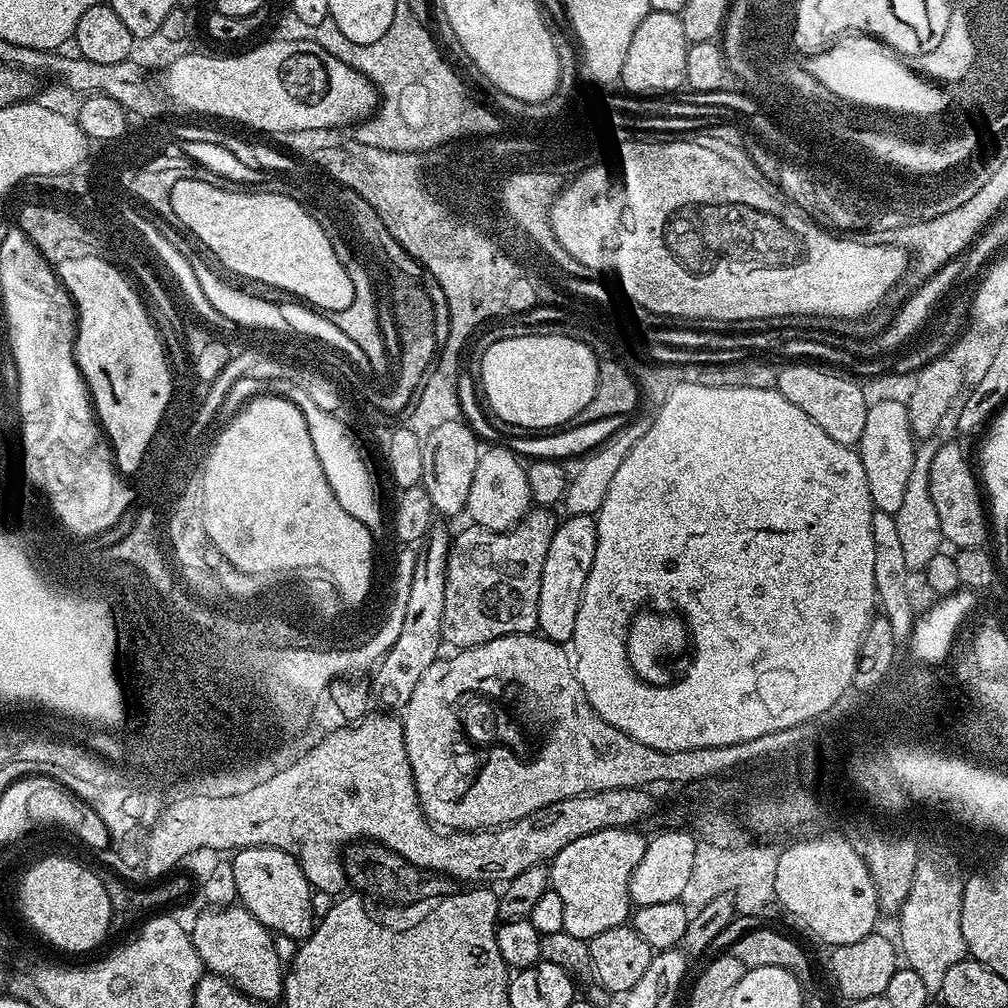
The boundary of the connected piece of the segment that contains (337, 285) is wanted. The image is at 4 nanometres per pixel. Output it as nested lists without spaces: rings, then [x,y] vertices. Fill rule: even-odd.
[[[193,178],[184,181],[174,182],[172,204],[176,207],[173,212],[174,217],[184,228],[189,228],[193,232],[195,239],[205,244],[218,256],[221,265],[231,271],[230,273],[237,276],[245,276],[248,279],[258,279],[261,282],[269,283],[272,286],[281,287],[282,290],[288,292],[293,297],[299,298],[301,301],[307,302],[313,309],[323,310],[325,313],[334,310],[343,310],[346,306],[350,306],[350,302],[354,302],[354,277],[346,274],[345,264],[338,262],[338,254],[334,254],[334,246],[330,246],[330,238],[326,238],[326,234],[322,230],[322,226],[307,212],[306,208],[295,200],[292,194],[283,196],[280,192],[266,192],[270,190],[236,190],[240,192],[231,192],[231,187],[222,186],[219,183],[207,184],[200,178]]]

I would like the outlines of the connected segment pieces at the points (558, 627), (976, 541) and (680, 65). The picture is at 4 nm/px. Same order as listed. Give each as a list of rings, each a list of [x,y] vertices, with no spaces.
[[[568,516],[557,523],[550,538],[550,550],[546,550],[546,562],[542,562],[542,582],[538,594],[539,635],[556,644],[567,645],[574,634],[574,622],[578,618],[580,595],[586,586],[590,566],[596,549],[596,521],[591,516]]]
[[[944,444],[941,446],[940,449],[935,449],[932,452],[932,461],[930,462],[930,474],[928,475],[930,478],[930,499],[934,502],[934,510],[938,510],[938,522],[940,523],[940,534],[941,537],[945,541],[948,540],[950,543],[953,544],[953,549],[959,550],[961,548],[984,548],[986,542],[984,539],[989,539],[990,536],[990,528],[989,525],[986,523],[986,504],[985,501],[982,499],[982,488],[981,485],[978,483],[978,476],[977,473],[974,471],[973,465],[972,468],[968,465],[968,460],[964,457],[964,452],[962,449],[959,448],[956,444]]]
[[[649,10],[646,18],[638,22],[634,38],[630,38],[630,50],[626,50],[626,62],[622,62],[619,83],[624,84],[628,94],[672,94],[675,88],[683,89],[686,78],[686,30],[675,12],[654,12]]]

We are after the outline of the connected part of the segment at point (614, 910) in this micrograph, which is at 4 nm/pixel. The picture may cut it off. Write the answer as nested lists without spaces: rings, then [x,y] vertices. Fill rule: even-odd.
[[[635,827],[611,828],[598,830],[594,834],[586,834],[586,838],[578,838],[578,842],[570,842],[566,850],[562,850],[550,862],[551,891],[562,898],[562,910],[566,915],[562,918],[564,931],[582,940],[593,940],[602,930],[610,930],[614,926],[625,923],[630,916],[628,887],[630,874],[634,874],[634,866],[642,862],[642,854],[646,854],[649,837],[636,832]]]

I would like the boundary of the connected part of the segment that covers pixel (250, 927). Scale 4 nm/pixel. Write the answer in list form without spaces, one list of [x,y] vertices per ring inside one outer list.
[[[223,906],[215,910],[206,910],[193,924],[190,924],[190,935],[194,950],[200,955],[200,961],[213,976],[225,976],[231,984],[255,1000],[279,1001],[284,991],[285,973],[282,971],[282,961],[274,954],[273,933],[254,918],[243,906]]]

